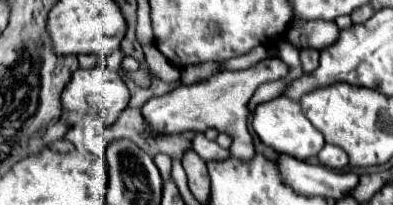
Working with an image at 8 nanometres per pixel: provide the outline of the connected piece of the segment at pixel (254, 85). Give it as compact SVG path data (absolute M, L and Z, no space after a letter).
M269 58L259 64L255 64L249 70L223 70L215 74L213 78L193 84L193 86L179 86L169 94L163 94L159 98L151 98L149 102L143 104L141 114L147 122L147 128L155 136L173 136L181 132L205 132L209 128L217 132L225 132L231 136L231 148L229 152L235 158L241 160L251 160L255 156L253 140L247 130L247 116L249 116L249 100L253 92L271 80L285 78L289 72L287 64L279 58Z

